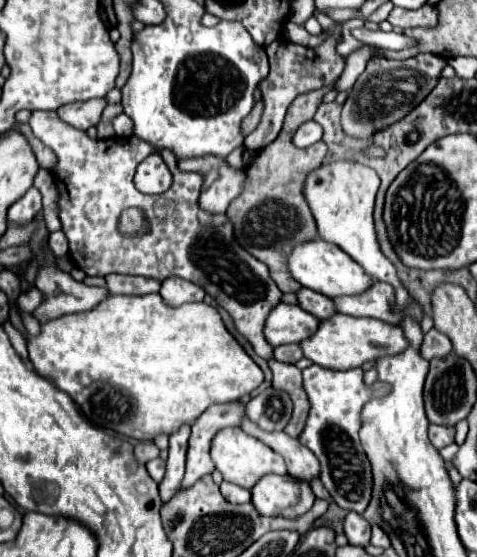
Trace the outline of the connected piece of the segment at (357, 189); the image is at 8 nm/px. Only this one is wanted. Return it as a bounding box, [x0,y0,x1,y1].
[303,161,415,311]

